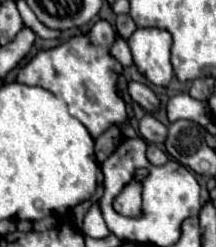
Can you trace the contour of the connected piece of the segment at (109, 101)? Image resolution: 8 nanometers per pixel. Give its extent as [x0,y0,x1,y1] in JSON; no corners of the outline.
[17,19,127,137]

